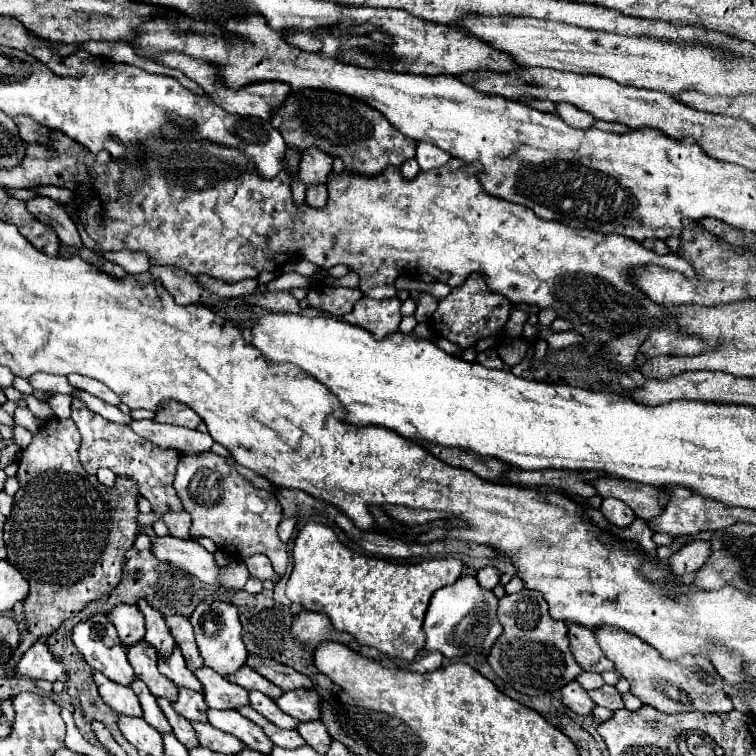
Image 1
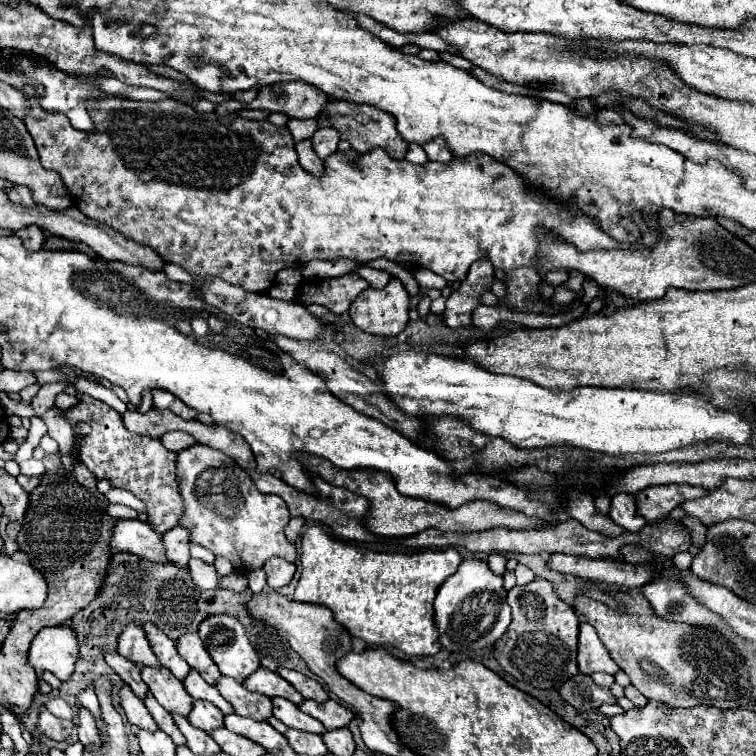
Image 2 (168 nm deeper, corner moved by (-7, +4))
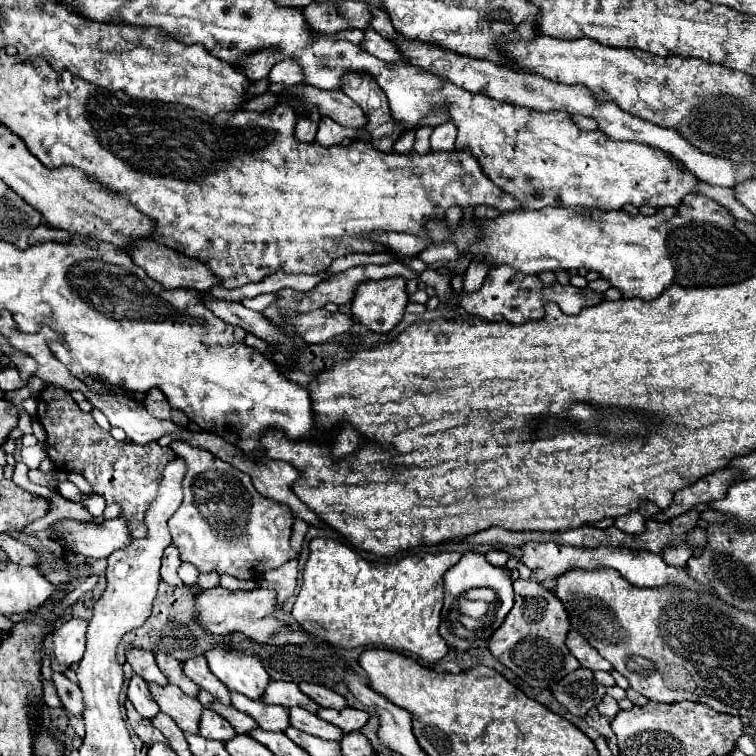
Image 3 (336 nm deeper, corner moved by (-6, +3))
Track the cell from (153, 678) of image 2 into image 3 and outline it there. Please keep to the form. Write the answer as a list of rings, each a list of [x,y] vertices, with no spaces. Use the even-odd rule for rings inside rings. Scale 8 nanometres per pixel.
[[[150,685],[150,693],[154,701],[160,705],[160,711],[170,715],[184,733],[198,733],[198,721],[204,709],[198,699],[184,695],[174,685],[166,685],[166,687]]]

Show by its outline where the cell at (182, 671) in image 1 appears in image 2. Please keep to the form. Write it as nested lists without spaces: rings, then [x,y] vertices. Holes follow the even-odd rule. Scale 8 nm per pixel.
[[[189,670],[189,674],[187,674],[185,680],[183,680],[183,686],[185,686],[185,690],[187,690],[195,700],[209,700],[209,702],[213,702],[223,714],[231,714],[231,712],[233,712],[231,704],[219,694],[219,690],[217,690],[215,686],[207,684],[207,682],[199,676],[199,672]]]

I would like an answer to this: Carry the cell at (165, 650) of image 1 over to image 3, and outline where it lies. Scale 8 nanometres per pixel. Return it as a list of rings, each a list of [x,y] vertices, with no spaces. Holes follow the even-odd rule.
[[[156,653],[156,661],[158,661],[160,671],[166,675],[166,679],[168,679],[172,685],[180,687],[180,689],[182,689],[186,695],[190,695],[190,697],[198,697],[200,689],[198,689],[198,685],[194,685],[194,683],[184,675],[180,661],[176,661],[174,657],[170,657],[170,655],[166,655],[166,653]]]

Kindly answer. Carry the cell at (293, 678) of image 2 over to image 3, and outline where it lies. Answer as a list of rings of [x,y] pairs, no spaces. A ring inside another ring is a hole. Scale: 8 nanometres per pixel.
[[[298,685],[310,699],[314,699],[320,707],[330,707],[330,709],[346,709],[348,703],[342,695],[338,695],[336,691],[322,687],[322,685]]]

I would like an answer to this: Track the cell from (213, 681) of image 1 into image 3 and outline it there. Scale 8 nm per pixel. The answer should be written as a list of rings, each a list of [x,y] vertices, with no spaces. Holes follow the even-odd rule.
[[[232,693],[232,705],[248,713],[266,731],[286,731],[290,727],[290,713],[278,705],[266,705],[264,701],[252,701],[240,693]]]

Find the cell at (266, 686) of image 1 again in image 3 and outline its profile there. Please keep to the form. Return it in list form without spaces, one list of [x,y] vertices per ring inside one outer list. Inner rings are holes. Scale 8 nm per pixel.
[[[270,681],[262,701],[270,703],[270,705],[282,705],[286,709],[302,707],[302,709],[306,709],[310,713],[318,713],[318,709],[320,709],[320,705],[316,701],[312,701],[310,697],[306,697],[298,689],[298,685],[286,683],[286,681]]]

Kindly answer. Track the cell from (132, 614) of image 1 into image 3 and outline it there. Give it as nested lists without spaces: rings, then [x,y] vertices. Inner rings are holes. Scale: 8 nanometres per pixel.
[[[132,647],[132,649],[126,651],[126,659],[128,659],[128,663],[132,665],[134,673],[140,675],[146,683],[156,683],[156,685],[162,685],[162,687],[168,685],[166,677],[162,675],[162,671],[160,671],[158,665],[156,665],[154,653]]]

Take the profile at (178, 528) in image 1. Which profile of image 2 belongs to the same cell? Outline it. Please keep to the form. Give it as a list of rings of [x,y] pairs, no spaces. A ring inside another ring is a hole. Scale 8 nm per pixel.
[[[175,526],[165,532],[167,556],[177,566],[187,566],[189,562],[189,536],[191,532],[185,526]]]

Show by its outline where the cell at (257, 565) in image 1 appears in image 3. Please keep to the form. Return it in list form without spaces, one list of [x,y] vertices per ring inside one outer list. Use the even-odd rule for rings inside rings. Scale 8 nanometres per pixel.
[[[290,559],[282,567],[264,573],[260,579],[260,585],[276,591],[276,603],[278,603],[278,607],[282,607],[284,601],[288,597],[292,597],[292,593],[296,589],[296,575],[298,575],[298,561]]]

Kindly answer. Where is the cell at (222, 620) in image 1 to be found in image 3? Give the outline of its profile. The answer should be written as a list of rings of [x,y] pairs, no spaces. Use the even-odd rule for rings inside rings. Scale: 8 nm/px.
[[[216,645],[210,653],[206,653],[206,661],[212,673],[236,693],[242,693],[250,699],[262,699],[264,689],[270,681],[260,659],[252,655],[238,655],[232,647]]]

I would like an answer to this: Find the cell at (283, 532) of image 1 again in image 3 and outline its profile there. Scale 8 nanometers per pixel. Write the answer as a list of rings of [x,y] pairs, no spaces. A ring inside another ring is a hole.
[[[296,519],[294,529],[292,529],[292,549],[294,549],[296,553],[302,551],[302,543],[304,543],[306,531],[308,531],[308,523],[302,521],[302,519]]]

